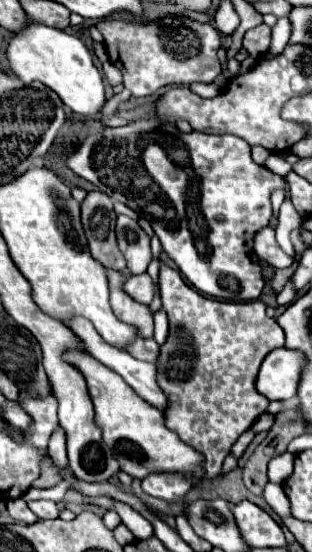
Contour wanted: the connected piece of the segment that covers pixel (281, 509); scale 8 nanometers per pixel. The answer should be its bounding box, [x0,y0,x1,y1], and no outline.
[263,482,291,517]

